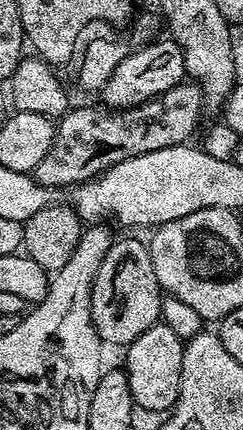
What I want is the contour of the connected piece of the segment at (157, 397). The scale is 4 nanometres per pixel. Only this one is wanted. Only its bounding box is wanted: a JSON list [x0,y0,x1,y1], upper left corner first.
[123,324,185,411]

